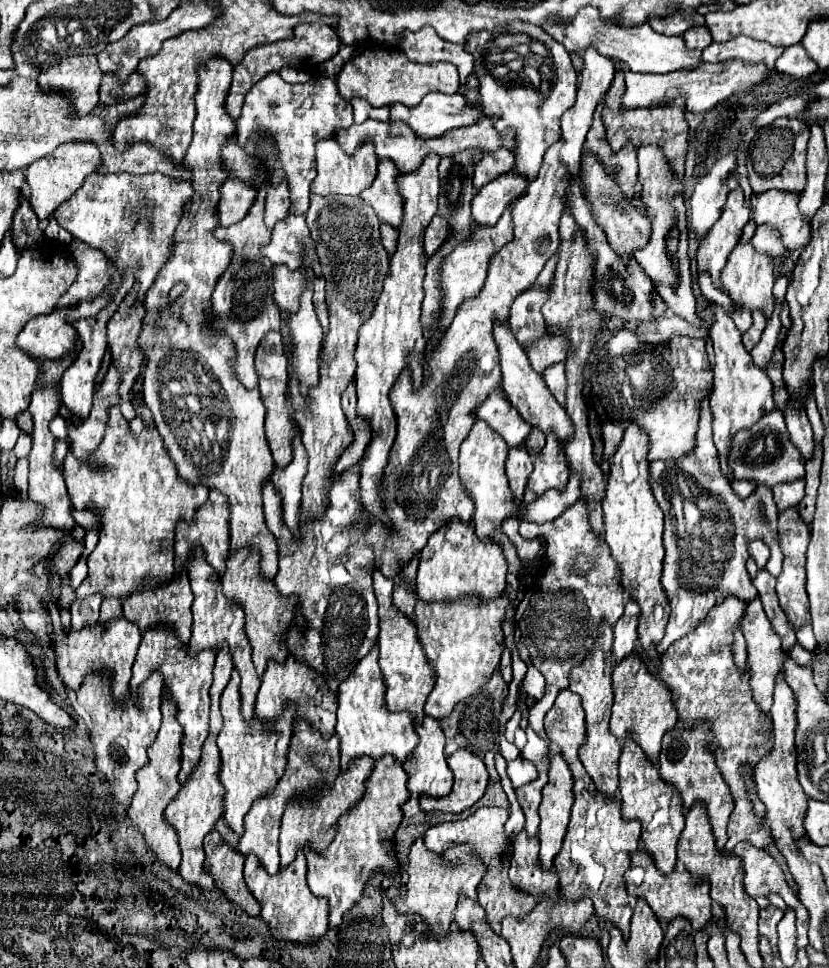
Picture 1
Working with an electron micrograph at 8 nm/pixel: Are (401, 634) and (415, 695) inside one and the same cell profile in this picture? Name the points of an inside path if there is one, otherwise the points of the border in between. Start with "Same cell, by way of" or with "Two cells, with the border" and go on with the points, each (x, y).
Same cell, by way of (416, 693)

